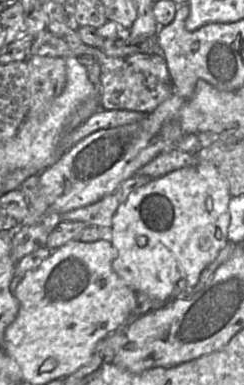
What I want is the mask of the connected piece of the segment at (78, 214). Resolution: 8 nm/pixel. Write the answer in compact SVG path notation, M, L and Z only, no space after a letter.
M133 175L99 201L62 214L61 221L84 222L88 226L111 228L112 219L118 207L127 200L132 192L148 184L153 179L155 178L150 176Z

